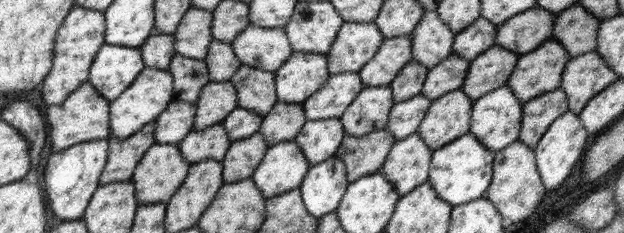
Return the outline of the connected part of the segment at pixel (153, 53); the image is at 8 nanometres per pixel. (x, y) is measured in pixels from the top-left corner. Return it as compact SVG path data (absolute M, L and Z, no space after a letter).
M156 32L140 46L141 56L146 67L168 70L172 56L176 53L172 34Z

